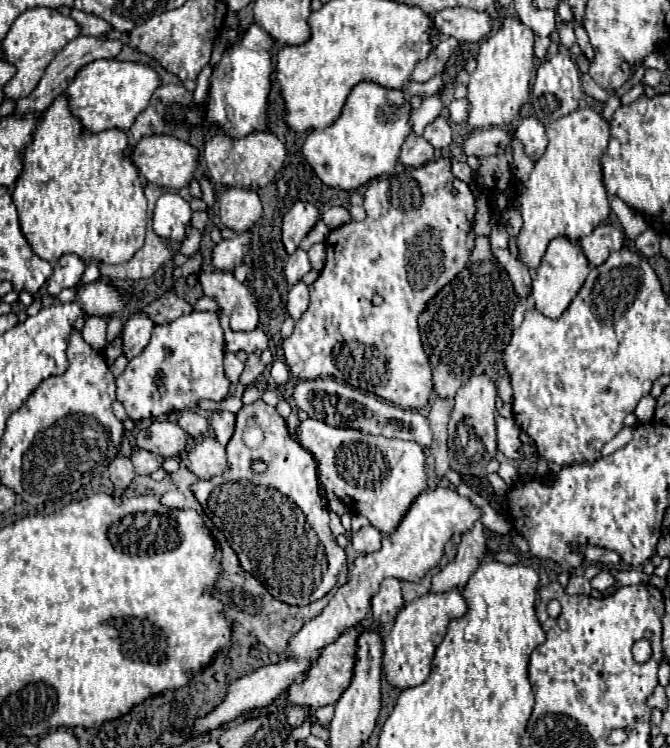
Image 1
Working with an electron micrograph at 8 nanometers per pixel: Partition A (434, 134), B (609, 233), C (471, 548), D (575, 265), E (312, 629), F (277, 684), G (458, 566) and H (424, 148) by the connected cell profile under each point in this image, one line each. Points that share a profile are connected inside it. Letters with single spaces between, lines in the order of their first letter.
A
B
C G
D
E F
H

